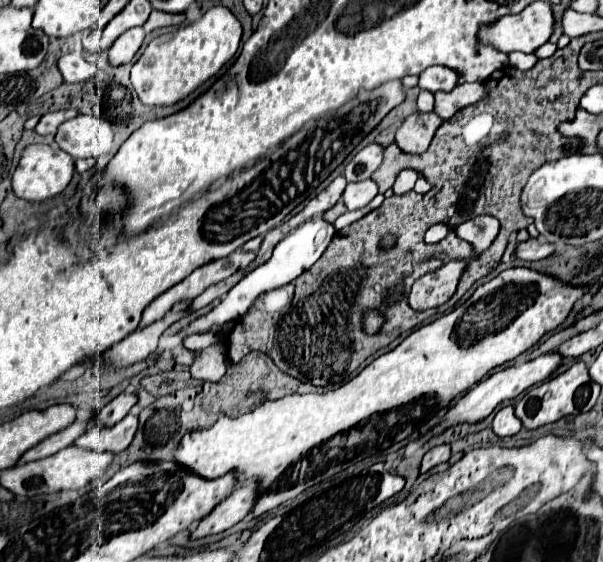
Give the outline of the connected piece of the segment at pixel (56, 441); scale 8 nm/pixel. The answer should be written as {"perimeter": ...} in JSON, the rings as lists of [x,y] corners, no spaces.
{"perimeter":[[[75,421],[75,423],[71,423],[67,429],[63,429],[63,431],[55,433],[55,435],[51,435],[51,437],[43,439],[39,445],[31,447],[29,451],[25,451],[25,453],[19,457],[17,465],[25,465],[25,463],[31,463],[31,461],[37,461],[37,459],[49,457],[49,455],[57,453],[59,449],[63,449],[63,447],[71,445],[79,435],[83,435],[83,433],[85,433],[87,423],[89,423],[89,421]]]}

